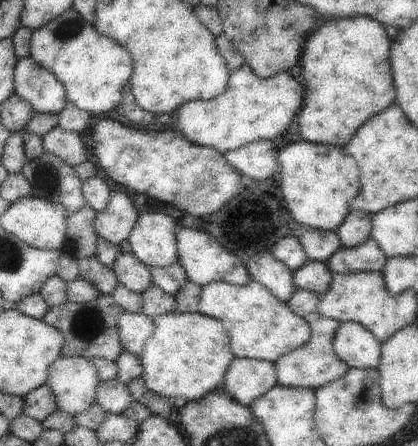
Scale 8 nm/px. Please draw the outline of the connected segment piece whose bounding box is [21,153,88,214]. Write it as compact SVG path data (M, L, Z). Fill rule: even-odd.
M45 153L29 160L21 171L29 179L34 196L63 204L70 214L88 206L83 194L84 182L73 165L61 157Z

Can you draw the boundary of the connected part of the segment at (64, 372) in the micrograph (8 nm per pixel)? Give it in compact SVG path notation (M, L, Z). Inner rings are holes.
M62 356L50 366L49 372L46 384L53 390L58 409L66 411L74 417L92 407L96 402L96 390L101 380L97 367L91 359L81 356Z

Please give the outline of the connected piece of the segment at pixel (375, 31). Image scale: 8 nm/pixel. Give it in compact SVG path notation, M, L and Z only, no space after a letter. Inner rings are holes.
M356 15L320 23L318 30L307 38L298 64L306 84L303 109L298 112L300 136L304 141L344 146L370 116L394 104L396 92L388 52L390 38L378 20Z

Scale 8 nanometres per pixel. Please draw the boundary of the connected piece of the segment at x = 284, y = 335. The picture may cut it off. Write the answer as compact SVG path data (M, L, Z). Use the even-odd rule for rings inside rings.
M253 278L244 286L224 281L208 283L201 292L199 312L222 319L229 325L230 348L236 358L276 362L276 359L308 343L312 338L312 326L308 321Z

